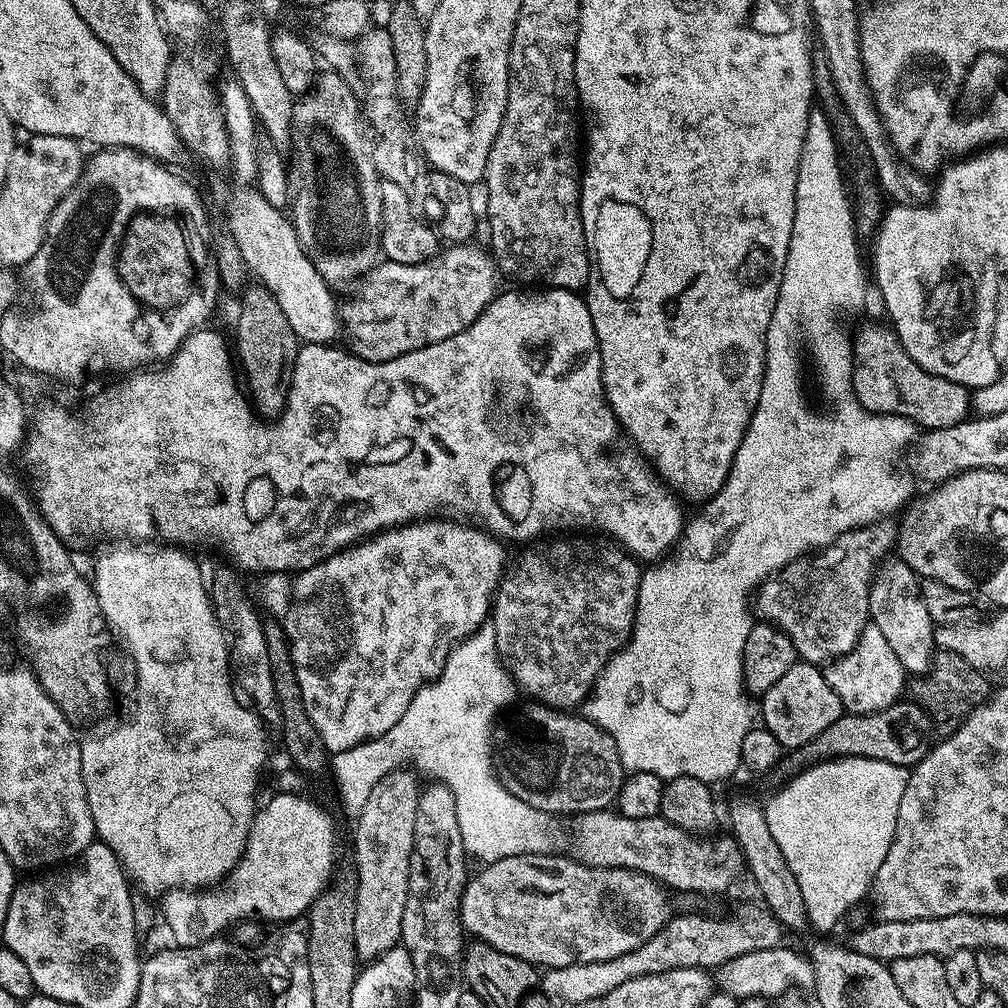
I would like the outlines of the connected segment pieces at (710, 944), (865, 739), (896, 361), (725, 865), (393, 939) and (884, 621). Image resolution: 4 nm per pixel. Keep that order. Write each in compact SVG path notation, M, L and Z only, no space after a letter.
M760 908L740 912L737 916L673 915L668 925L654 934L654 938L638 946L638 950L630 950L630 954L622 954L606 961L547 969L542 976L542 992L544 988L545 994L556 1004L574 1006L578 1002L590 1002L590 998L610 994L614 986L622 986L622 982L630 982L630 978L662 974L666 970L679 968L715 970L727 960L733 960L742 954L777 947L781 943L782 925L771 912Z
M897 702L870 714L843 714L826 730L822 730L812 741L800 748L789 751L783 757L782 768L788 774L795 774L802 768L822 760L833 760L837 756L854 758L878 758L882 762L894 762L905 766L915 766L928 753L930 741L930 721L924 709L915 702Z
M864 324L860 333L855 333L852 341L852 391L856 401L866 410L913 420L924 430L949 428L962 423L970 416L969 389L938 374L930 374L930 370L922 370L922 366L918 366L918 362L914 362L914 358L910 358L908 351L900 345L895 331L891 327L883 328L880 324Z
M615 810L581 812L572 822L570 848L572 844L575 859L580 863L595 868L629 868L646 874L676 894L716 892L730 887L732 880L743 877L746 872L742 850L730 834L705 838L666 822L661 815L626 818Z
M411 769L388 772L375 784L354 822L354 854L358 862L358 884L354 886L354 942L356 957L362 962L377 960L400 941L415 815L421 793L418 782L417 773Z
M888 558L879 565L868 591L868 614L870 623L882 630L905 673L923 674L931 668L936 648L934 625L930 614L926 614L926 602L922 602L920 580L909 564L899 558Z

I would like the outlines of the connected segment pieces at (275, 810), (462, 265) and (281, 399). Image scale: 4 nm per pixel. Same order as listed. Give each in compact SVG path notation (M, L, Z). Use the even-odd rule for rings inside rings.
M292 790L277 793L265 804L263 801L242 858L223 883L211 890L173 888L163 893L158 908L164 911L164 920L179 947L196 946L221 935L227 924L232 926L253 918L291 922L303 917L329 887L328 879L336 868L336 824L331 814L300 796L304 794Z
M465 242L445 247L425 264L403 264L393 260L377 263L376 267L359 281L360 289L357 290L356 297L339 309L343 335L348 335L348 340L352 343L349 345L356 355L370 362L386 362L402 354L410 354L410 350L454 338L454 334L466 330L466 326L476 321L498 294L498 269L495 260L487 251L471 248L472 246Z
M249 283L243 289L243 296L244 301L240 304L240 317L236 320L234 352L238 357L243 379L244 376L248 379L246 388L254 401L257 413L264 418L276 418L284 411L288 403L286 389L292 378L292 367L300 352L301 341L291 329L281 306L278 306L275 297L263 284Z

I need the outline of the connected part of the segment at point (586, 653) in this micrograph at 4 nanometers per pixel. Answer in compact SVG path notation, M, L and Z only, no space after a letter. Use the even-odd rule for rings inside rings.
M548 538L525 547L528 549L501 579L490 609L496 652L515 680L517 689L521 693L529 692L533 701L557 710L572 710L575 704L576 707L583 705L592 685L600 677L600 671L608 665L612 655L628 643L636 617L642 571L636 557L629 556L607 539L568 539L572 538Z

